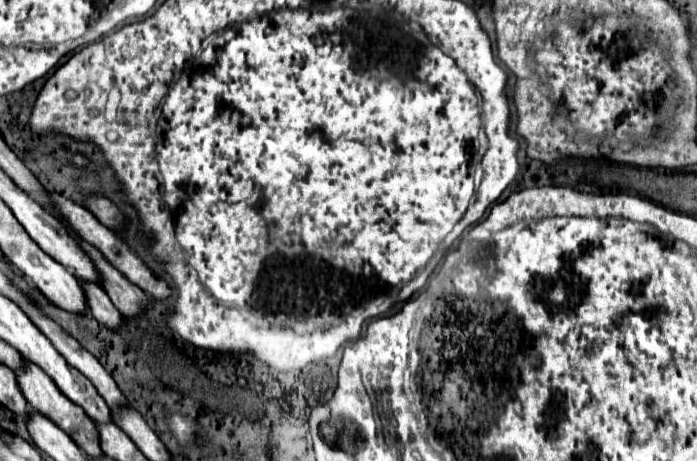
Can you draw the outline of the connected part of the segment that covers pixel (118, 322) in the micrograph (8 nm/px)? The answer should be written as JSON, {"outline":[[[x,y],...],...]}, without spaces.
{"outline":[[[82,282],[84,290],[86,290],[86,296],[88,296],[88,304],[90,304],[90,312],[92,316],[104,324],[108,330],[112,332],[118,332],[120,326],[124,324],[122,320],[122,314],[116,310],[116,306],[112,304],[112,300],[108,298],[108,294],[96,286],[96,284],[88,284],[88,282]]]}

